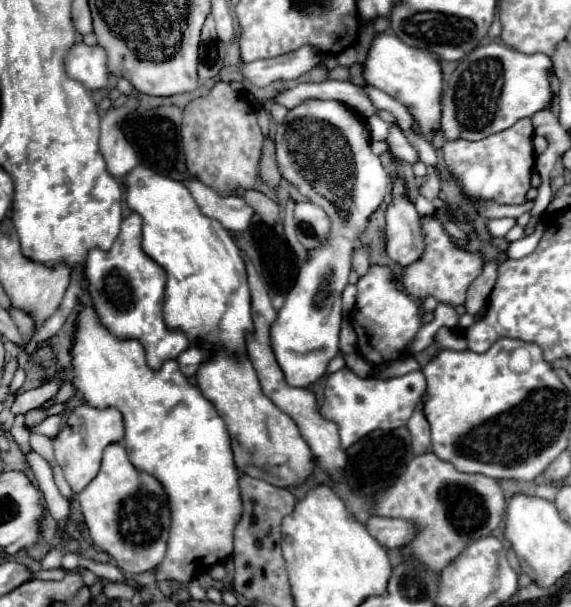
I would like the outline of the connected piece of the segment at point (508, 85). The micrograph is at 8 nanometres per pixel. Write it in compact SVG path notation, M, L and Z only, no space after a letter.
M488 43L470 51L448 79L442 97L442 131L432 137L432 147L440 149L444 141L468 139L480 141L492 133L512 127L518 119L532 117L552 105L554 91L550 75L554 65L548 55L524 55L504 43Z

